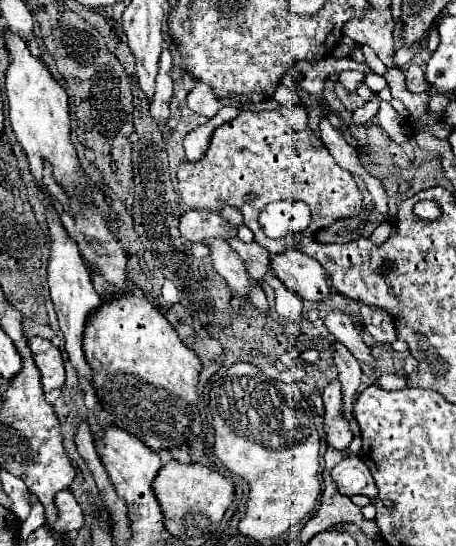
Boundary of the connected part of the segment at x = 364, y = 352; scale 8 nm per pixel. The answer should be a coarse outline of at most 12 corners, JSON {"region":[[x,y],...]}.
{"region":[[342,310],[326,316],[328,330],[356,360],[374,366],[370,346]]}

